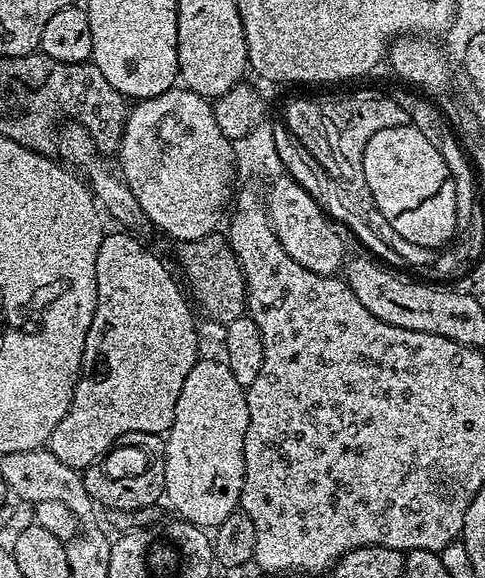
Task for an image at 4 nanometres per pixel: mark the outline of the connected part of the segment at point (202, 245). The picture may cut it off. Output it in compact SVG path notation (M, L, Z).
M214 232L199 240L177 242L175 248L177 248L177 262L181 265L180 277L183 282L185 277L184 285L187 287L188 297L192 299L200 313L202 310L211 321L218 324L230 322L240 314L246 313L245 277L224 233Z

